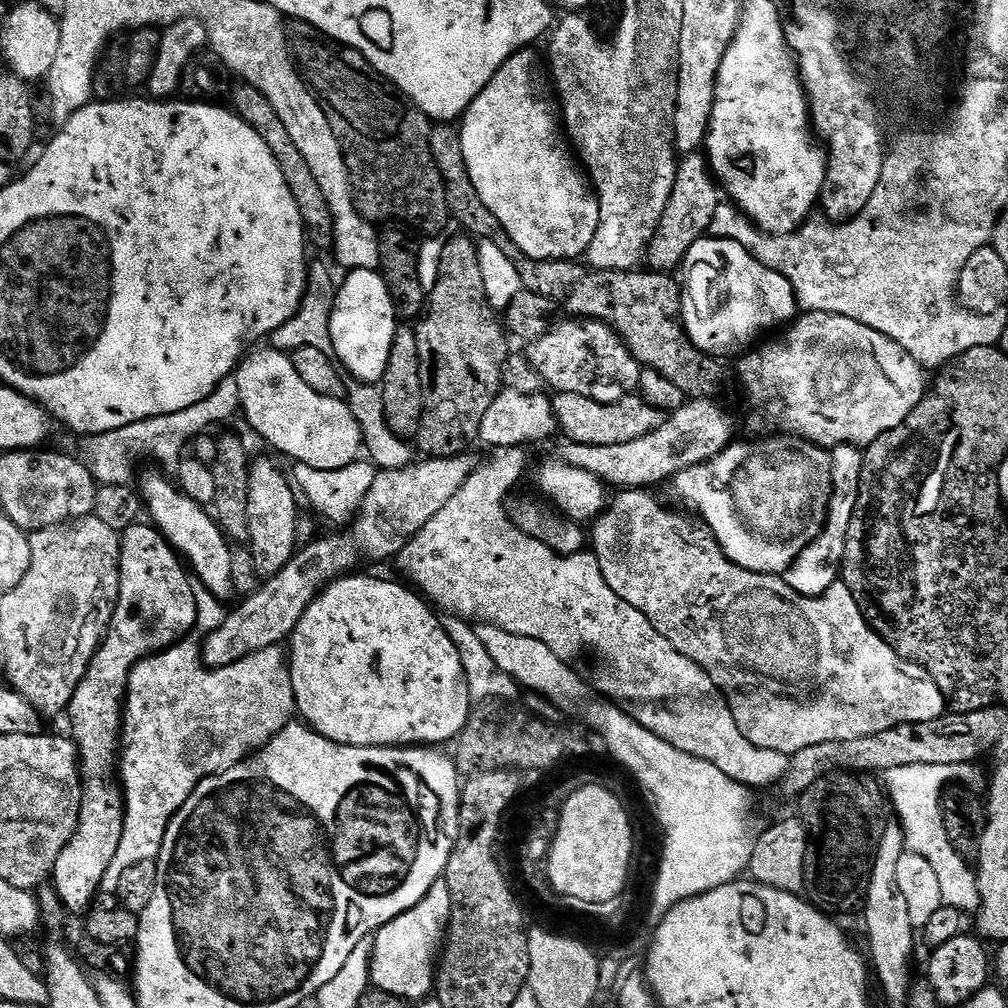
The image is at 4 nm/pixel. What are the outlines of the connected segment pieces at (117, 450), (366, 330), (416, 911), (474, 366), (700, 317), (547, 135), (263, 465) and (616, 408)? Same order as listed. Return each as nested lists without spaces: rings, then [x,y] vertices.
[[[235,375],[227,376],[210,394],[210,398],[202,398],[202,402],[194,402],[194,406],[186,406],[186,410],[178,410],[178,414],[162,414],[142,422],[134,422],[130,426],[122,426],[117,432],[103,432],[97,436],[89,436],[83,441],[79,455],[84,464],[92,472],[97,485],[128,484],[132,476],[132,455],[145,452],[153,456],[160,464],[175,469],[186,452],[186,445],[193,438],[207,433],[211,424],[231,421],[241,411],[238,382]]]
[[[351,269],[345,282],[337,287],[334,310],[331,311],[330,334],[335,357],[355,380],[378,384],[384,379],[390,349],[398,327],[396,307],[385,278],[377,269]]]
[[[443,878],[436,880],[434,886],[410,910],[398,918],[383,924],[375,933],[373,956],[371,961],[371,983],[409,1002],[420,1000],[423,996],[431,997],[436,983],[438,953],[446,940],[448,923],[452,917],[452,899],[450,886]]]
[[[452,234],[447,237],[441,265],[438,266],[438,280],[434,283],[434,288],[427,293],[424,311],[414,324],[424,387],[424,413],[418,434],[414,437],[414,444],[419,451],[421,448],[423,455],[428,458],[465,455],[469,451],[467,448],[479,441],[482,414],[490,410],[490,402],[494,402],[496,395],[502,391],[502,370],[510,354],[505,325],[497,309],[492,308],[486,298],[482,265],[478,263],[477,241],[471,235],[459,235]]]
[[[715,238],[694,242],[682,268],[685,272],[680,294],[680,321],[684,323],[684,333],[690,342],[708,356],[739,357],[768,334],[763,332],[779,329],[798,315],[796,295],[788,279],[762,266],[762,262],[738,246],[738,242]]]
[[[532,50],[516,52],[500,67],[498,74],[494,74],[494,78],[490,78],[488,85],[478,94],[478,98],[474,98],[474,102],[464,113],[462,123],[459,125],[462,154],[466,158],[468,173],[474,182],[474,190],[478,190],[478,198],[482,198],[482,202],[486,202],[486,206],[490,206],[490,214],[494,214],[494,218],[498,218],[498,222],[502,222],[506,234],[526,253],[529,260],[572,262],[583,257],[588,251],[590,242],[594,240],[594,230],[598,230],[598,218],[600,217],[600,199],[596,196],[585,169],[578,163],[577,157],[566,139],[566,132],[562,127],[562,116],[558,111],[558,104],[554,99],[554,92],[550,87],[550,80],[546,75],[546,68],[542,60],[541,64]]]
[[[256,458],[251,461],[250,503],[246,506],[246,519],[250,521],[250,534],[247,547],[252,548],[252,564],[260,578],[276,576],[292,555],[298,551],[296,531],[300,524],[296,521],[297,489],[290,481],[289,475],[283,472],[272,460]]]
[[[557,392],[551,397],[552,409],[556,415],[556,422],[561,433],[568,435],[567,439],[574,444],[586,446],[622,446],[622,442],[630,442],[634,438],[642,438],[642,434],[650,434],[658,430],[666,419],[665,413],[659,412],[654,406],[650,406],[638,394],[621,395],[621,400],[612,400],[609,404],[603,404],[595,400],[592,394],[582,392]]]

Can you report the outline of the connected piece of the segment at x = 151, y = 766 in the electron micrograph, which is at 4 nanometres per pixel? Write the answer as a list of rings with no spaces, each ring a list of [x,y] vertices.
[[[185,638],[159,654],[145,656],[132,668],[126,697],[126,716],[132,719],[132,729],[127,729],[126,747],[118,760],[118,780],[124,794],[122,842],[118,842],[118,854],[114,854],[114,862],[102,878],[100,892],[115,893],[122,870],[160,855],[168,824],[182,810],[186,798],[194,794],[198,782],[241,764],[253,752],[265,748],[297,715],[290,660],[283,647],[267,648],[225,668],[209,670],[201,663],[201,641],[192,639]]]

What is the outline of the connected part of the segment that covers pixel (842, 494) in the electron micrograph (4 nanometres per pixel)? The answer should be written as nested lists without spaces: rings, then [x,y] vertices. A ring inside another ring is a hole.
[[[839,444],[831,449],[831,500],[827,521],[822,534],[808,549],[799,556],[788,571],[789,584],[804,596],[820,596],[829,587],[837,583],[845,556],[846,534],[856,512],[857,498],[860,493],[861,470],[864,465],[863,451],[852,444]]]

